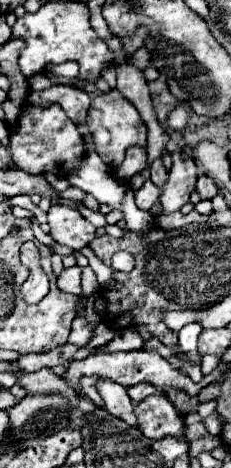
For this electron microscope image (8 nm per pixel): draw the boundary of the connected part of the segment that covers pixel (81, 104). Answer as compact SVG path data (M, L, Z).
M53 85L53 87L43 89L43 91L31 91L25 103L35 105L35 107L49 107L49 105L59 103L61 109L67 113L67 117L75 125L83 125L85 117L87 117L89 101L91 101L89 95L81 89L65 87L65 85Z

